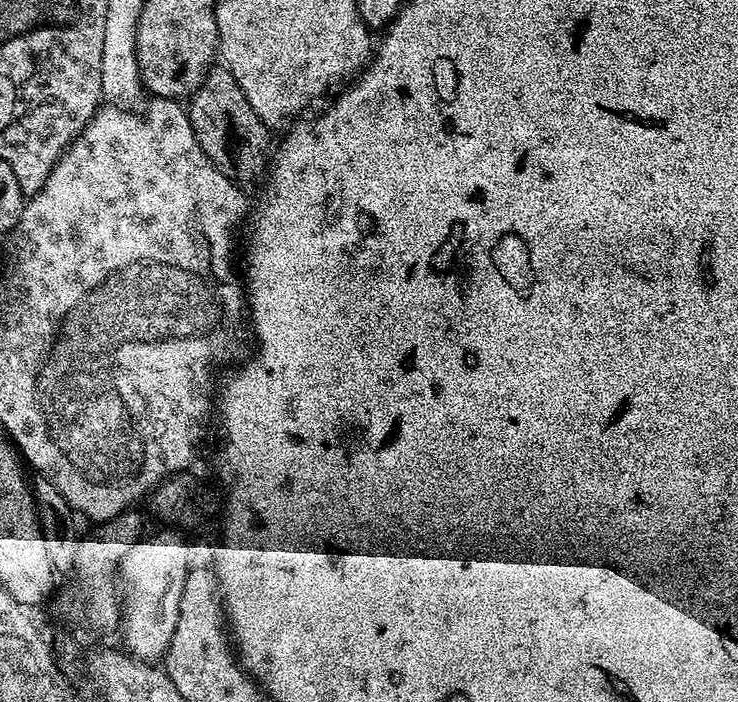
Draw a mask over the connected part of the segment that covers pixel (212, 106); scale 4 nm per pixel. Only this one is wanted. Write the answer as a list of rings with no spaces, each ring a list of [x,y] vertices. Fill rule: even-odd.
[[[216,66],[209,71],[204,79],[204,87],[193,92],[187,101],[186,111],[190,126],[198,138],[198,146],[202,146],[206,158],[210,158],[210,162],[214,162],[214,166],[222,170],[222,174],[226,174],[234,182],[259,181],[265,175],[266,165],[270,160],[270,129],[262,122],[262,118],[258,118],[258,114],[254,114],[254,106],[246,102],[242,86],[238,86],[234,74],[230,74],[227,68]]]

